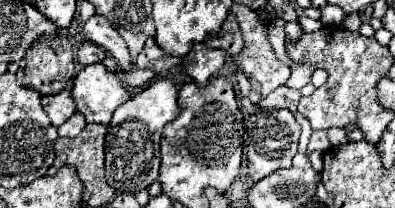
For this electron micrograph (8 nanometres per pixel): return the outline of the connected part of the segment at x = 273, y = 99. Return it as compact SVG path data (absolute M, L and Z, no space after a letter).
M287 86L277 88L273 94L269 94L267 98L262 98L256 106L262 110L270 110L265 108L287 108L291 112L297 112L297 102L299 102L301 94L297 90L291 90Z

